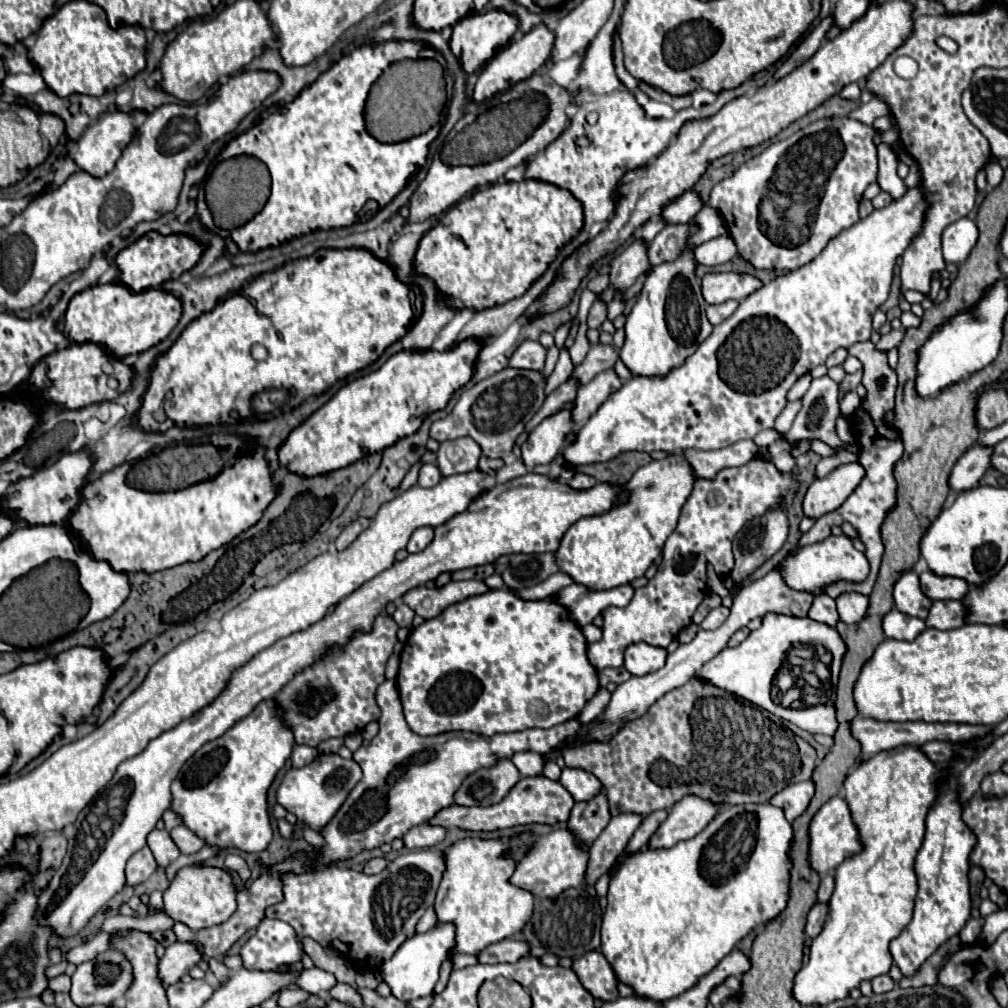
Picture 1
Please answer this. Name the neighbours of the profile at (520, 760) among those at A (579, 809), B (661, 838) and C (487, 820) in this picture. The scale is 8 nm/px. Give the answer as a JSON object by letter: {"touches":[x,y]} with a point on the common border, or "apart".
{"A":"apart","B":"apart","C":{"touches":[531,775]}}

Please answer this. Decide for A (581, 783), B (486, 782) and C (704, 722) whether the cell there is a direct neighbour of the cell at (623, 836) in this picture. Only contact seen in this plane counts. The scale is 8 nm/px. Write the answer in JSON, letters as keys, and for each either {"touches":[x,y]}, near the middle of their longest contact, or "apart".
{"A":"apart","B":"apart","C":{"touches":[628,812]}}

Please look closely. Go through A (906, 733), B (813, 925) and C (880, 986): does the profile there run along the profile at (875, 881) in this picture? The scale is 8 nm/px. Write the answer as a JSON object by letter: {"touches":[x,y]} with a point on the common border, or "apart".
{"A":{"touches":[889,749]},"B":{"touches":[823,922]},"C":{"touches":[879,975]}}

